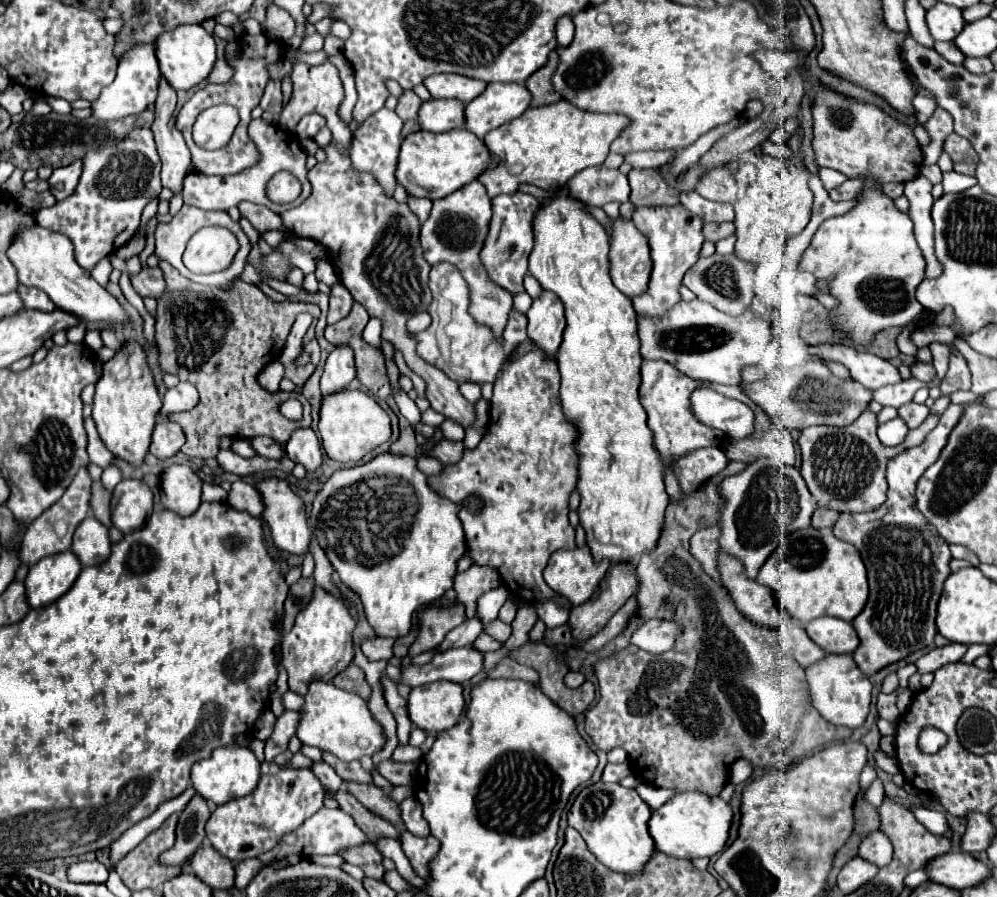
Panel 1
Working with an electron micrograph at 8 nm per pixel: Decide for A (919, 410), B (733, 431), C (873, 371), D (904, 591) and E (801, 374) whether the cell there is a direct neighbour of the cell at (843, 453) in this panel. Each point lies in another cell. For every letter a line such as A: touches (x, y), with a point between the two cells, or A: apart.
A: touches (921, 424)
B: apart
C: apart
D: touches (886, 469)
E: touches (835, 425)

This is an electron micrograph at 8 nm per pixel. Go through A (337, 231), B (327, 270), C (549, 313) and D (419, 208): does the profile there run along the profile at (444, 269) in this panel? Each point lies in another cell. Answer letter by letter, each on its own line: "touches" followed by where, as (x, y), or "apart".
A: touches (430, 363)
B: apart
C: touches (526, 328)
D: apart

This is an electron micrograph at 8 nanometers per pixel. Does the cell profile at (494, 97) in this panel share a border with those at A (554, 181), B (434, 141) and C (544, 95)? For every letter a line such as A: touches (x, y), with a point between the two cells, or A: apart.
A: touches (505, 123)
B: touches (473, 133)
C: touches (529, 93)

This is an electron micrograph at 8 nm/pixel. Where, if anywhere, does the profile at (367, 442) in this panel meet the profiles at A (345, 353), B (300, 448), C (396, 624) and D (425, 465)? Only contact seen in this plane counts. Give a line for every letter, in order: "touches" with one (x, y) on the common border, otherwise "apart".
A: touches (335, 392)
B: touches (320, 444)
C: touches (353, 463)
D: apart

